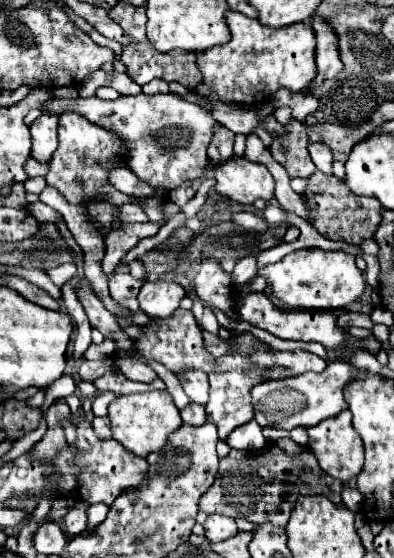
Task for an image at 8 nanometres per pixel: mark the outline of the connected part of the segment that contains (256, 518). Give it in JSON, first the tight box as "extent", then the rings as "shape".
{"extent":[200,444,324,526],"shape":[[[268,444],[268,448],[264,448],[262,452],[230,450],[230,454],[220,460],[216,482],[208,488],[206,494],[202,494],[200,510],[208,514],[224,514],[230,518],[248,518],[256,526],[264,522],[272,522],[274,526],[286,526],[296,498],[302,492],[316,494],[316,488],[322,486],[322,476],[324,472],[312,452],[304,452],[292,458],[274,444]]]}

